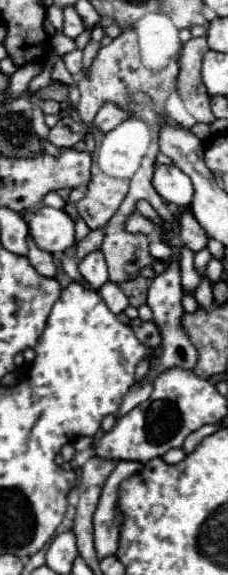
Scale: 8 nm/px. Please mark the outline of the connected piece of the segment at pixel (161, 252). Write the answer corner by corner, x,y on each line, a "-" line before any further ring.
151,241
151,255
159,261
169,261
171,259
171,247
163,241

